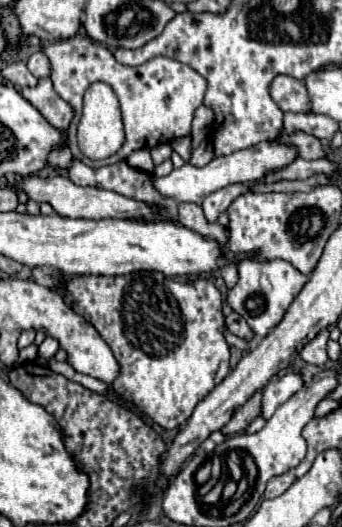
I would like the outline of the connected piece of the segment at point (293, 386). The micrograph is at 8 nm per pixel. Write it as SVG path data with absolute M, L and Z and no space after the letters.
M290 372L282 378L272 378L262 390L261 416L266 420L272 418L278 406L282 406L294 392L298 392L304 385L299 373Z

